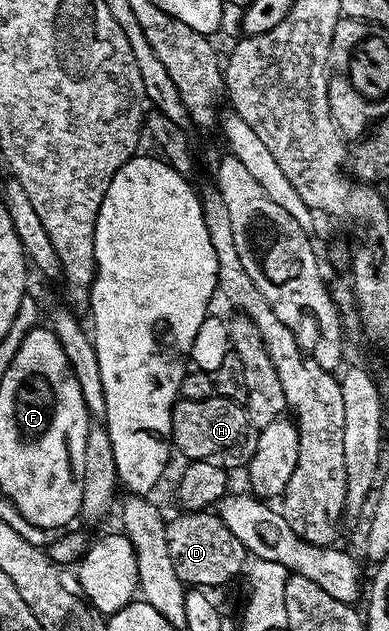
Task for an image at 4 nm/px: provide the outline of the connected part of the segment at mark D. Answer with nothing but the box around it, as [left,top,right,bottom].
[167,511,250,590]

